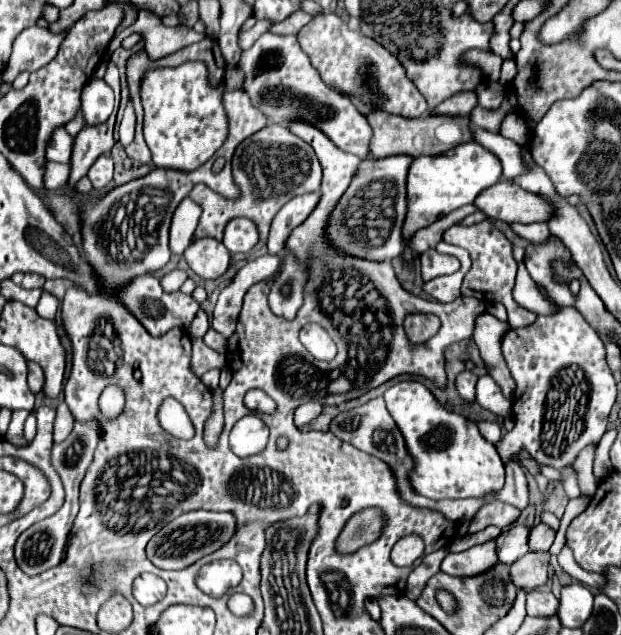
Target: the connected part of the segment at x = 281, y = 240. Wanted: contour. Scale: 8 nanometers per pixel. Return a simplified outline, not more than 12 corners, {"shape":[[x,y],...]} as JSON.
{"shape":[[318,192],[296,196],[274,216],[268,254],[280,254],[290,232],[318,204]]}

